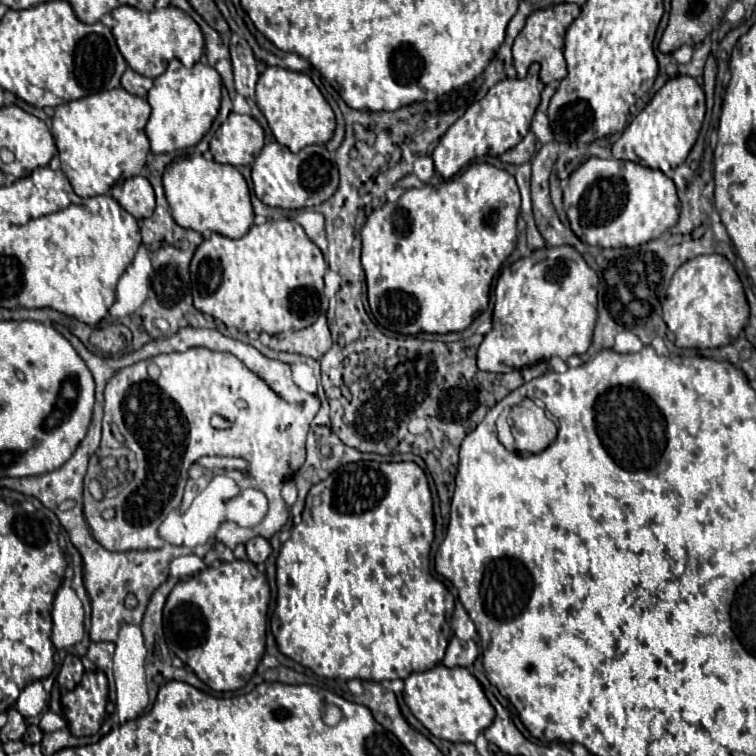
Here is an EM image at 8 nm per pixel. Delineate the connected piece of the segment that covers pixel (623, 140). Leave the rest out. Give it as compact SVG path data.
M678 75L652 97L652 101L632 119L622 137L612 145L612 155L624 161L638 161L640 165L660 169L672 177L674 169L682 165L696 143L706 115L706 99L702 87L694 77Z

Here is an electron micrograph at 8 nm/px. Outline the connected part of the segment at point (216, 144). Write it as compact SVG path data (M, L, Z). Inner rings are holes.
M230 113L209 143L216 163L252 165L264 147L264 131L252 115Z

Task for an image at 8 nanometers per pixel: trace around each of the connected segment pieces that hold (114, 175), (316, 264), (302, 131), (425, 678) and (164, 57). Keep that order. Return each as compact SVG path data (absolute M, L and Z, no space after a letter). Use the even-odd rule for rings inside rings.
M122 87L56 107L52 117L52 135L58 147L62 171L72 183L76 195L104 195L118 181L140 175L150 153L150 141L144 133L148 117L148 101L130 95Z
M288 219L252 225L240 239L210 233L190 261L194 307L240 331L276 335L310 327L328 307L322 281L326 269L328 263L318 245L298 223Z
M268 67L258 77L256 105L264 113L278 143L298 153L306 145L324 145L334 135L334 111L306 73L296 73L282 67Z
M440 663L428 671L412 673L404 680L403 695L412 715L434 737L452 743L474 743L476 737L494 721L492 703L484 695L478 679L464 667L448 669Z
M122 5L112 11L112 17L116 19L116 25L112 27L116 45L128 67L140 75L154 79L166 71L172 59L180 59L184 67L192 67L204 53L204 35L198 23L178 7L140 11L136 7Z

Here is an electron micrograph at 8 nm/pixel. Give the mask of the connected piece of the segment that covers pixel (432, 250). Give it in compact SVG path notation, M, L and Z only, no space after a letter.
M472 163L468 169L462 171L462 175L444 181L440 185L424 185L420 189L408 189L396 203L386 203L384 207L376 209L366 225L362 227L362 267L366 273L366 285L368 285L368 303L374 319L378 325L382 325L388 331L404 333L404 335L418 335L418 333L450 333L450 331L464 331L470 327L476 315L484 313L490 299L490 285L494 275L500 271L502 263L508 259L508 255L516 249L516 219L520 215L520 193L516 179L494 165L488 163Z

